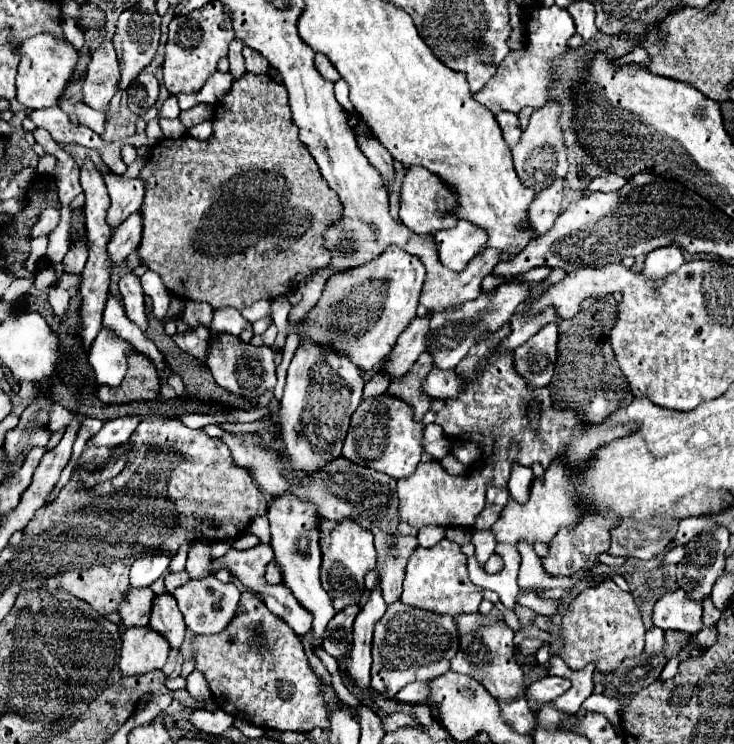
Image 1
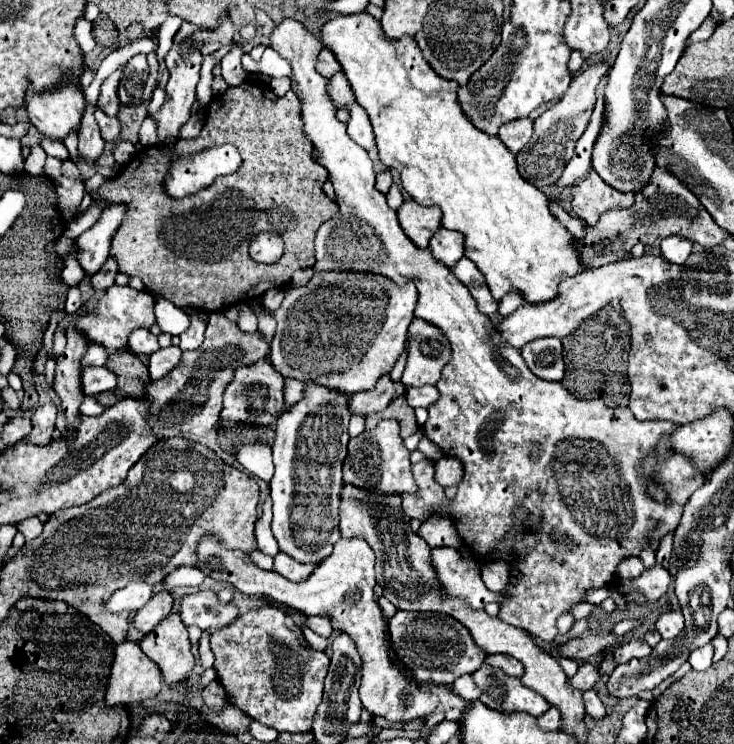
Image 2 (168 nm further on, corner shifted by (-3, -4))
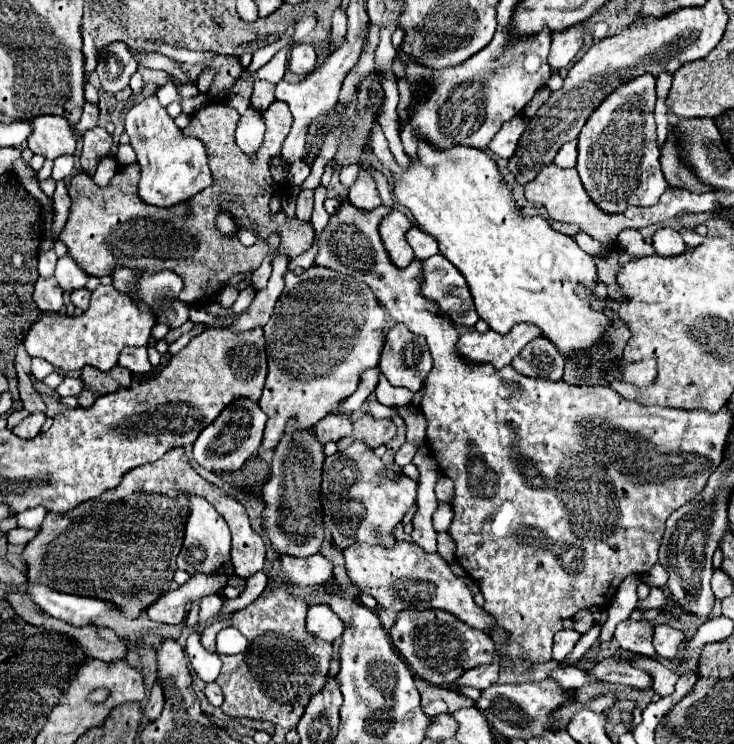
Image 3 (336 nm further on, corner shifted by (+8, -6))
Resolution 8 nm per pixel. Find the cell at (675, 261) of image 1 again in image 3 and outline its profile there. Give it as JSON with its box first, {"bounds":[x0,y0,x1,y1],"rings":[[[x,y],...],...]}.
{"bounds":[652,226,684,256],"rings":[[[664,226],[652,234],[652,246],[660,256],[680,256],[684,252],[684,240],[678,230]]]}

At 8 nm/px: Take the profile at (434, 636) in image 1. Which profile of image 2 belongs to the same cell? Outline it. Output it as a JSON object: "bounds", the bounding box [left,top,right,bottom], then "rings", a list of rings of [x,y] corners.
{"bounds":[389,612,487,686],"rings":[[[397,612],[389,620],[389,638],[391,638],[391,650],[399,662],[415,662],[415,668],[409,668],[409,674],[411,674],[411,680],[417,684],[431,682],[431,684],[447,686],[455,678],[475,672],[477,666],[487,656],[483,650],[479,650],[479,646],[475,646],[475,642],[469,636],[469,630],[463,624],[459,624],[449,614],[441,614],[441,612]]]}

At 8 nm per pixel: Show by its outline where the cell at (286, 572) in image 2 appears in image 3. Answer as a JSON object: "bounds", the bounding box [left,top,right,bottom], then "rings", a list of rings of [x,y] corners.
{"bounds":[280,554,334,586],"rings":[[[312,554],[306,558],[280,556],[280,566],[290,576],[290,582],[300,586],[326,584],[334,574],[332,564],[322,554]]]}

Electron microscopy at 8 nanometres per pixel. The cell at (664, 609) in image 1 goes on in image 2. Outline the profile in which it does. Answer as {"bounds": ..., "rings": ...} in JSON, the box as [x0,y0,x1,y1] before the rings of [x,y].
{"bounds":[657,610,683,638],"rings":[[[669,610],[669,612],[663,612],[659,614],[657,618],[657,630],[663,638],[675,638],[681,630],[683,630],[683,614],[681,610]]]}

